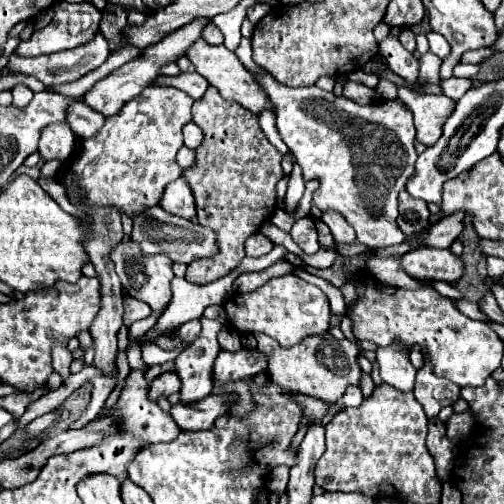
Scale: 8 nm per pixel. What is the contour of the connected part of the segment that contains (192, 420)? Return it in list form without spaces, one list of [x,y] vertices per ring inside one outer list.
[[[209,394],[199,402],[191,402],[191,406],[183,406],[183,402],[173,404],[169,414],[181,430],[207,430],[213,426],[215,418],[229,412],[229,404],[233,400],[235,400],[235,394],[229,394],[229,396]]]

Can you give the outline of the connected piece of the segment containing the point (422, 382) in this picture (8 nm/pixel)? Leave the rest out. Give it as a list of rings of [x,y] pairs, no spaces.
[[[425,362],[425,366],[417,372],[417,382],[413,390],[415,400],[423,406],[429,420],[437,418],[441,408],[451,406],[459,398],[459,386],[447,382],[447,378],[437,378],[431,372],[431,366]]]

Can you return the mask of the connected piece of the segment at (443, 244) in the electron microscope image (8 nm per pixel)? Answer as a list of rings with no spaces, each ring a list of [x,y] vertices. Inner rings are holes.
[[[465,212],[441,216],[441,220],[437,224],[433,224],[427,234],[421,236],[423,244],[431,246],[431,248],[449,248],[465,228],[463,218],[465,218]]]

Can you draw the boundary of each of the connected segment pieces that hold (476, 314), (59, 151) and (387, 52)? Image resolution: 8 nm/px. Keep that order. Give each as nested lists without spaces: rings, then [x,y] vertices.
[[[459,300],[457,302],[457,306],[459,306],[459,310],[465,314],[465,316],[469,316],[471,320],[481,320],[481,322],[489,322],[487,318],[485,318],[485,314],[481,312],[481,308],[479,308],[479,304],[475,304],[475,302],[467,302],[467,300]]]
[[[51,124],[43,128],[39,154],[43,160],[67,160],[75,150],[75,134],[69,124]]]
[[[389,34],[379,44],[379,50],[387,58],[387,66],[391,68],[393,74],[401,76],[407,84],[417,84],[417,78],[419,78],[419,62],[417,62],[417,58],[411,52],[407,52],[401,46],[401,42],[393,34]]]

